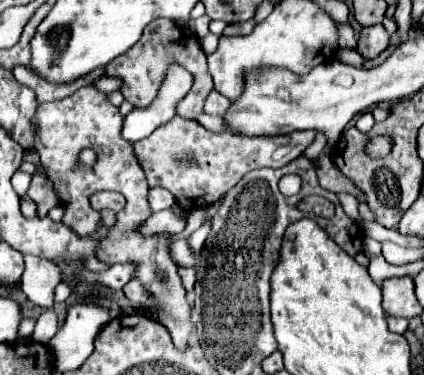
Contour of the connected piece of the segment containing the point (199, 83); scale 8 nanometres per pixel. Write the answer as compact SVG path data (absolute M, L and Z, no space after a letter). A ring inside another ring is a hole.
M165 18L155 20L147 26L147 30L143 30L143 38L139 38L139 42L135 46L131 46L131 50L127 50L127 54L121 54L119 58L115 58L115 62L109 62L107 66L103 66L105 76L121 80L119 90L127 102L131 102L135 108L147 108L157 98L157 90L161 86L161 74L165 74L167 66L173 60L177 60L181 66L189 68L191 74L195 76L191 90L177 104L177 114L183 118L193 118L197 112L203 110L203 100L213 90L213 82L211 82L211 74L207 70L207 56L205 56L201 44L191 44L191 42L195 42L195 36L191 32L185 32L171 20L165 20Z

